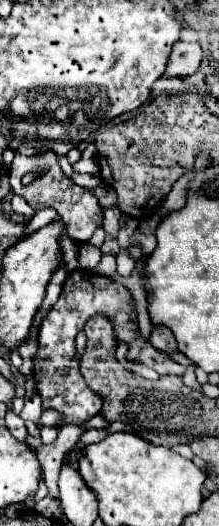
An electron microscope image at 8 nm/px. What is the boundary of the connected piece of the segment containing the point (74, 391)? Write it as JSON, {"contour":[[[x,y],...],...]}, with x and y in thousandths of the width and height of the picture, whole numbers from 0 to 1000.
{"contour":[[[347,511],[311,523],[311,530],[283,542],[274,568],[219,591],[210,606],[183,618],[183,644],[174,644],[183,660],[155,679],[155,721],[164,721],[174,747],[201,762],[192,774],[274,781],[292,789],[292,804],[329,804],[329,808],[365,808],[374,800],[457,785],[466,759],[411,736],[393,736],[365,713],[365,702],[356,702],[356,686],[338,683],[347,679],[338,641],[365,625],[384,625],[393,610],[438,595],[484,599],[521,610],[530,641],[575,648],[594,660],[575,671],[575,683],[639,686],[712,702],[731,713],[831,713],[840,709],[840,694],[795,690],[785,683],[767,683],[758,671],[703,663],[685,648],[621,625],[621,614],[603,606],[603,584],[612,584],[612,565],[557,538],[502,527],[466,527],[429,515],[384,515],[384,511]]]}

